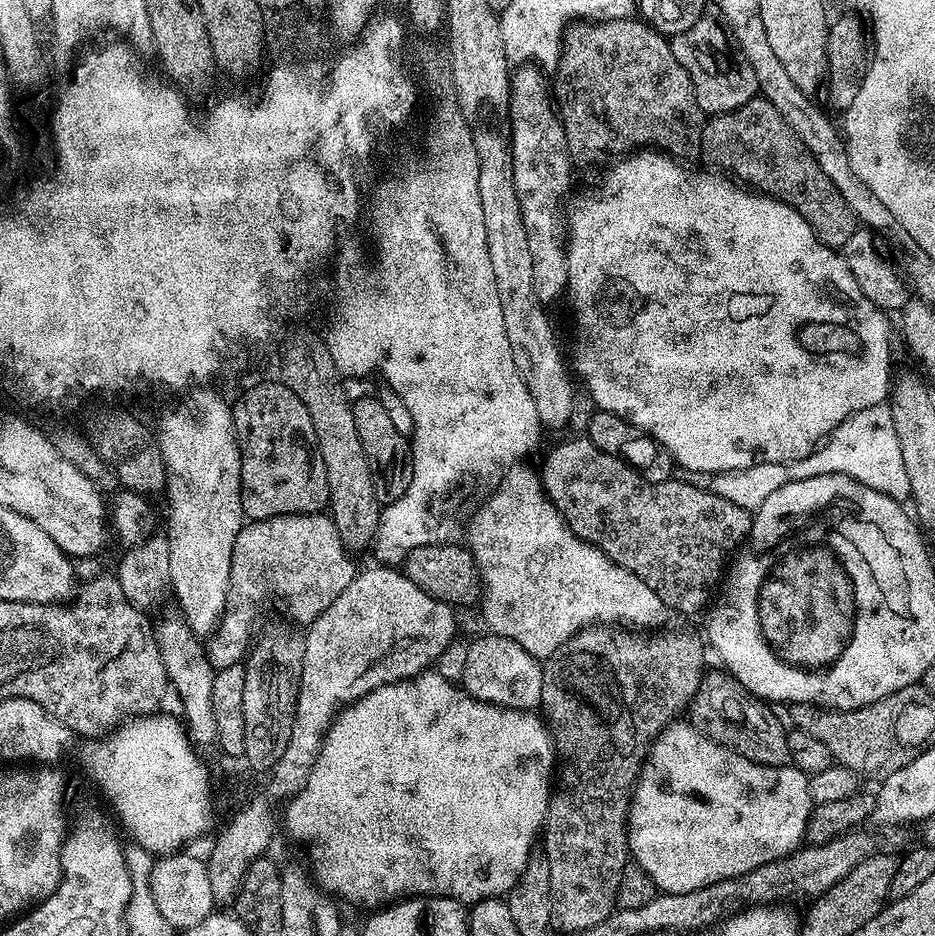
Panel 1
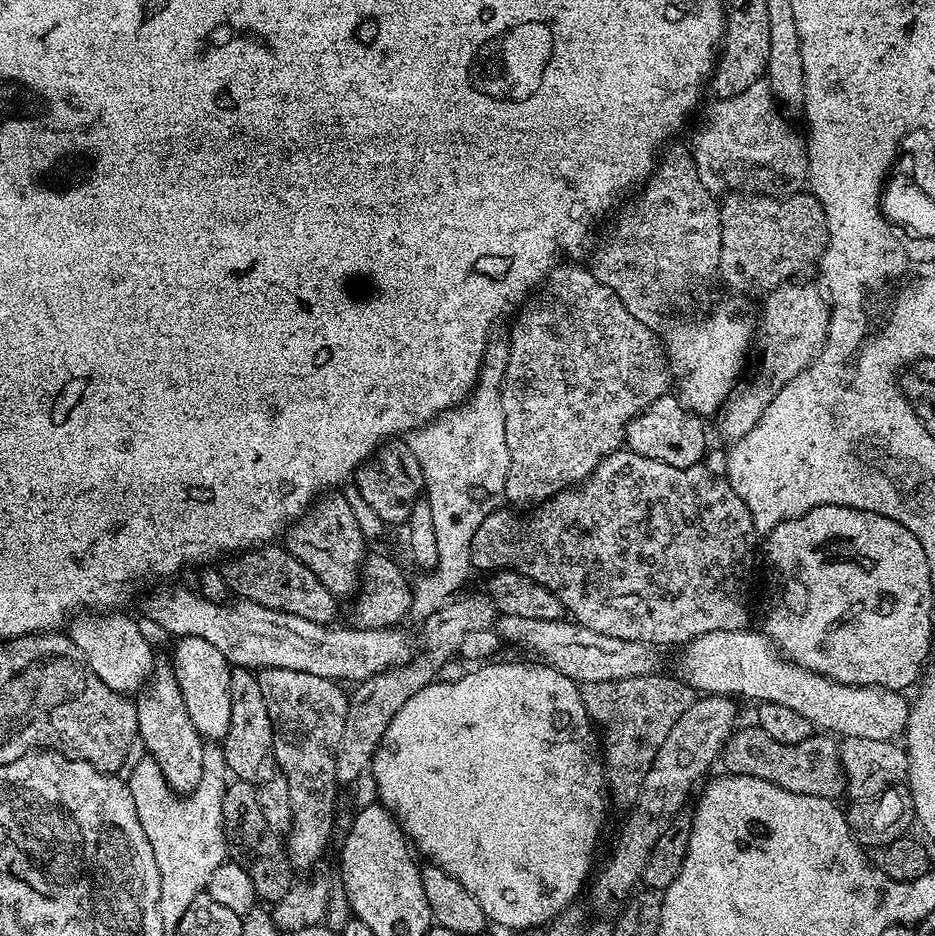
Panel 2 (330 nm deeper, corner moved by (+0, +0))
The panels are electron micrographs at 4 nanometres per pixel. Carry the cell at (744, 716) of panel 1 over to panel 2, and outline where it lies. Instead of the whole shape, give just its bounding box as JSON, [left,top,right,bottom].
[722,726,846,800]

